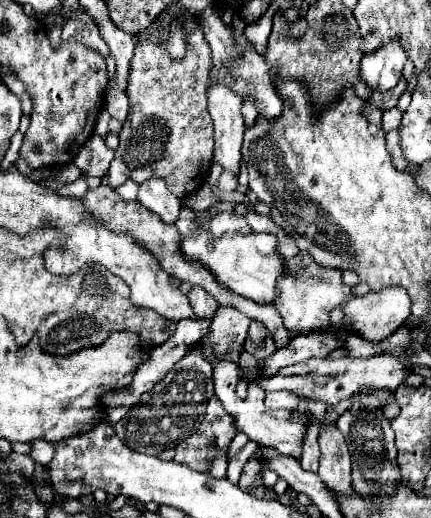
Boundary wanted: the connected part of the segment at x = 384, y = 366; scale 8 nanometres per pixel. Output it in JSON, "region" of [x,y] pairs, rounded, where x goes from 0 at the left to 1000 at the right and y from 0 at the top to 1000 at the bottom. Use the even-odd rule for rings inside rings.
{"region":[[[882,685],[882,689],[854,689],[854,693],[821,693],[821,689],[747,689],[747,693],[719,693],[696,705],[659,708],[650,712],[650,724],[640,732],[603,732],[603,747],[613,755],[640,755],[640,751],[664,751],[687,763],[705,763],[710,770],[724,774],[747,774],[756,782],[775,782],[794,770],[812,770],[826,755],[835,751],[905,751],[914,755],[947,724],[951,716],[928,701],[928,693],[910,685]]]}

